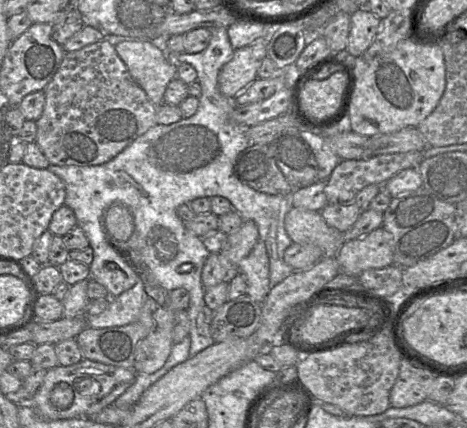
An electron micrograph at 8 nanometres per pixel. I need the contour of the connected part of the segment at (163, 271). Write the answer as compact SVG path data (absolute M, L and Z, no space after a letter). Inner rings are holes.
M227 28L210 30L209 45L200 53L170 53L160 46L171 61L176 64L187 63L197 72L197 82L202 91L198 109L193 116L170 125L153 126L104 164L50 164L47 168L63 181L66 192L64 205L73 210L77 226L84 231L93 249L89 279L103 285L110 298L131 289L139 280L135 260L131 258L132 252L145 261L155 282L165 290L170 292L184 288L189 293L186 310L190 321L189 335L173 344L167 361L159 370L152 374L136 375L134 383L111 404L121 409L132 408L142 394L170 369L215 343L210 331L214 311L204 301L201 281L201 272L210 253L201 238L191 233L178 217L178 206L201 197L226 198L243 220L253 221L257 226L259 239L265 244L269 260L270 289L294 271L284 262L284 252L292 244L284 226L285 216L292 207L291 194L285 197L260 193L242 184L234 175L236 157L250 146L247 138L250 127L239 125L233 120L233 110L237 106L235 98L228 99L218 87L219 72L234 54ZM114 203L126 206L134 216L136 239L130 248L122 249L121 246L120 250L120 245L105 225L107 211ZM184 263L191 263L193 268L188 273L179 273L178 268Z

